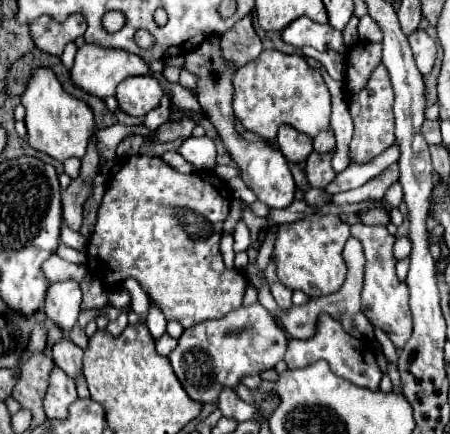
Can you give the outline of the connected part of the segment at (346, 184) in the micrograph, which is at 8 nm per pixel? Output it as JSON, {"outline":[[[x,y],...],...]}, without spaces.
{"outline":[[[393,143],[381,155],[377,155],[375,159],[371,159],[369,163],[349,165],[343,173],[337,175],[337,179],[333,179],[333,185],[325,187],[325,191],[331,193],[331,195],[335,195],[339,191],[349,191],[349,189],[361,187],[369,179],[373,179],[375,175],[379,175],[383,169],[387,169],[391,163],[395,163],[397,159],[399,159],[399,143]]]}

